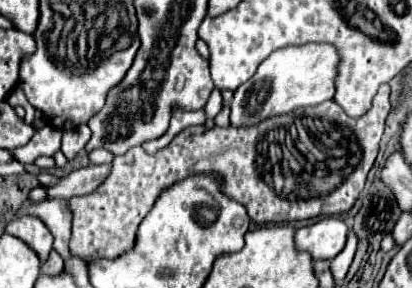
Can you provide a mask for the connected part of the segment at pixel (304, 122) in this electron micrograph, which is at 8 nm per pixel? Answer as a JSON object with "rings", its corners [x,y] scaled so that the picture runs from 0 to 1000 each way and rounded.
{"rings":[[[930,292],[891,396],[871,410],[842,403],[806,344],[697,403],[638,417],[638,431],[600,451],[561,438],[498,451],[493,438],[464,438],[371,542],[342,507],[328,507],[308,521],[308,535],[279,542],[269,604],[235,660],[211,681],[167,688],[167,722],[177,736],[167,861],[201,903],[235,889],[284,896],[323,868],[333,792],[371,722],[386,667],[464,604],[512,590],[541,611],[541,660],[566,694],[585,701],[624,778],[833,743],[862,708],[886,646],[886,618],[920,528],[920,486],[944,382],[944,299]]]}

